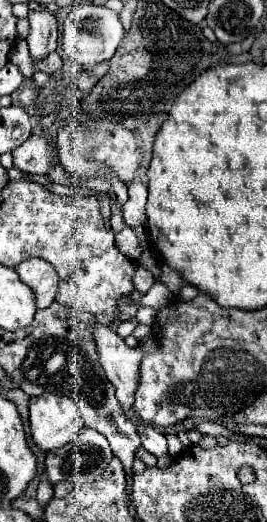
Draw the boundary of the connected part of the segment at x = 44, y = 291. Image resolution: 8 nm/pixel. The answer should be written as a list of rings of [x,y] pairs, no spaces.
[[[24,259],[16,265],[16,273],[24,283],[28,283],[28,287],[32,287],[32,293],[36,295],[36,309],[46,309],[54,301],[58,273],[44,259]]]

